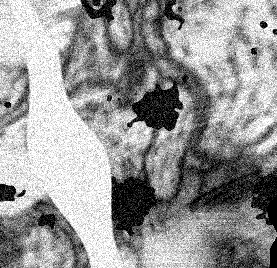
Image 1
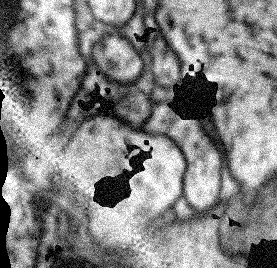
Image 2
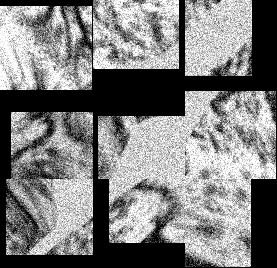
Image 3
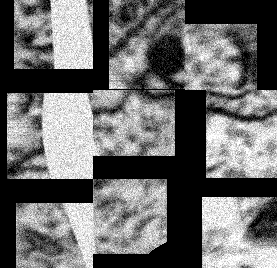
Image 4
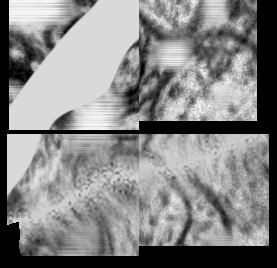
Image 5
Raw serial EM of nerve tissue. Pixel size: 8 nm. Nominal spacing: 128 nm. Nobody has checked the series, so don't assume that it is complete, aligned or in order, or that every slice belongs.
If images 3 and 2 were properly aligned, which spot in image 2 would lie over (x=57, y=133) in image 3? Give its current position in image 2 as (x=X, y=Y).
(x=89, y=79)

